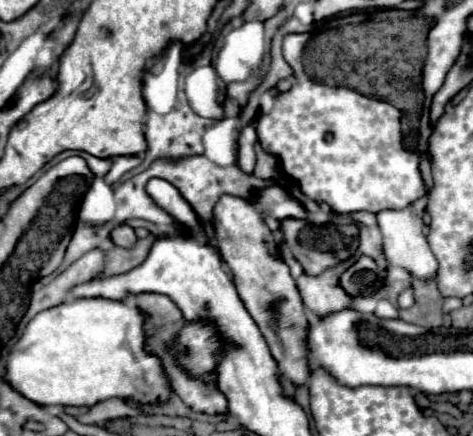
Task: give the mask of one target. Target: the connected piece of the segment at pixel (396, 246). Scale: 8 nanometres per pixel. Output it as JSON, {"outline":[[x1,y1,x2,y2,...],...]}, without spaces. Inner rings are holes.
{"outline":[[426,155,422,157,420,161,420,173,422,173,422,179,424,179,424,185,426,185,426,195,420,197,416,203,410,203,406,209,402,211,380,211,376,213,376,219,378,219,378,227,382,231,382,237,384,237,384,251,386,251,386,257,404,267,406,271,410,271,412,275,416,275,418,279,432,279,432,275,436,273,438,269,438,263,428,247,428,241,422,233,422,227,424,227,424,209,426,209,426,203,428,203,428,195,430,195,430,189,432,189,432,175,430,175,430,161,426,159]]}

